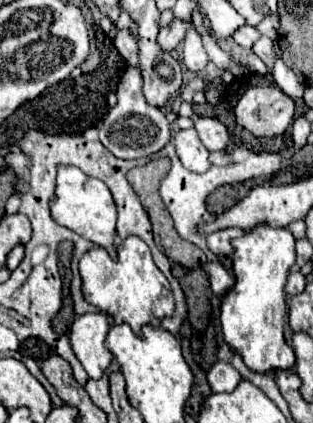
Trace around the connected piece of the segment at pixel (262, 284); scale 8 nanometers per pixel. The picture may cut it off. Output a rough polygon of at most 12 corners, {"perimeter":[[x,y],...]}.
{"perimeter":[[284,227],[232,239],[226,343],[256,373],[290,369]]}

